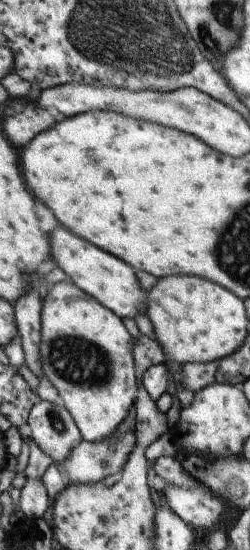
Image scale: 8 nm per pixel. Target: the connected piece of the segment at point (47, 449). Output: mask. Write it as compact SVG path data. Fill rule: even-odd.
M37 401L29 411L27 424L35 445L39 445L54 464L61 463L72 447L81 441L69 411L61 403Z

